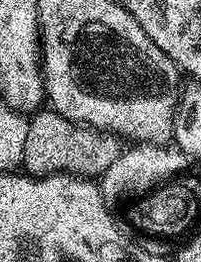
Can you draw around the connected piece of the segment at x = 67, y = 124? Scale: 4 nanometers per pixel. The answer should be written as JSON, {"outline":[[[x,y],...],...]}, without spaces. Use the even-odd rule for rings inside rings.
{"outline":[[[46,107],[35,112],[28,120],[21,168],[30,175],[69,173],[87,179],[98,179],[104,171],[108,171],[108,167],[112,167],[112,163],[116,163],[122,150],[123,146],[114,134],[102,133],[88,125],[78,125]]]}

